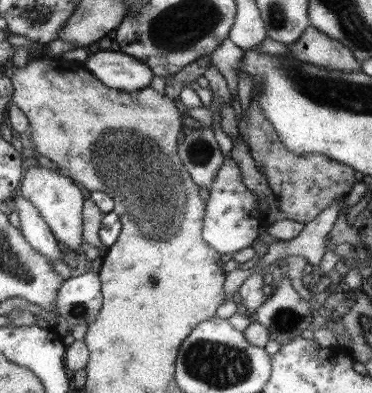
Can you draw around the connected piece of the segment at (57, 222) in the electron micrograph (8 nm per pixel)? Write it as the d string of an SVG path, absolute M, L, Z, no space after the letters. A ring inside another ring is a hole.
M36 166L25 170L25 173L21 178L16 196L27 200L37 208L39 216L47 224L57 242L63 242L67 248L75 250L83 242L81 211L84 196L82 189L69 177L60 176L58 170L54 172L49 168Z

